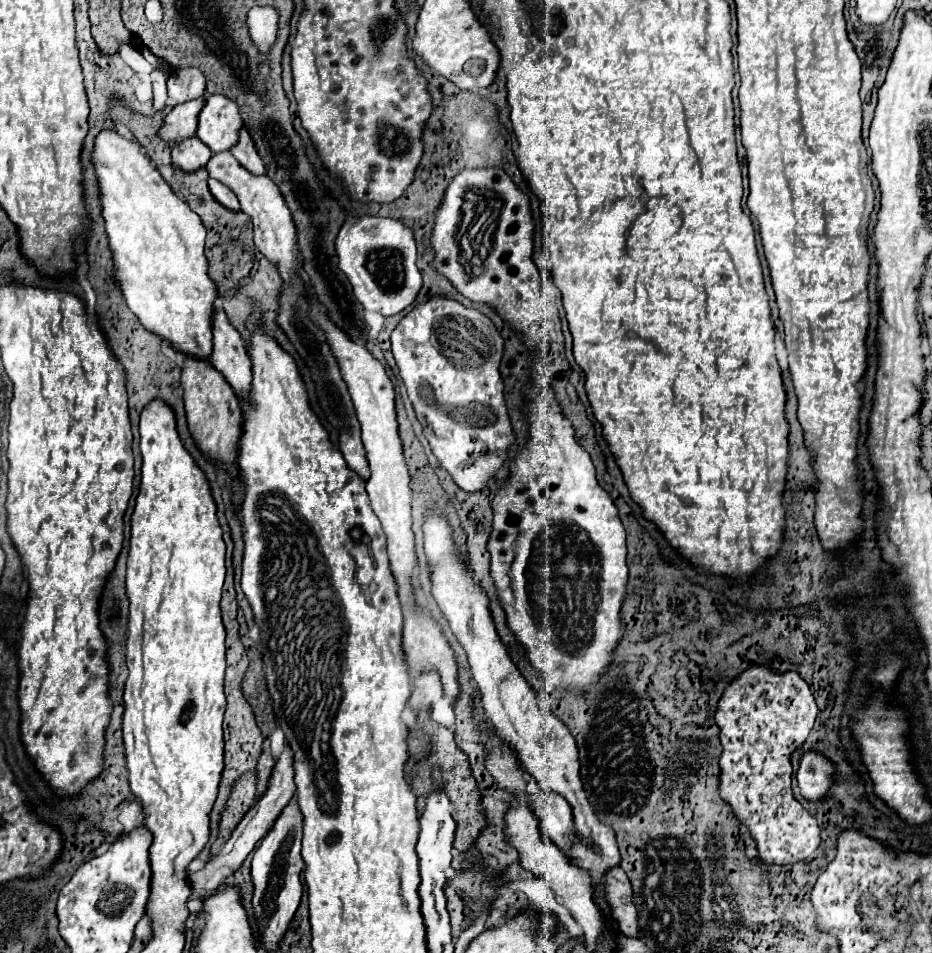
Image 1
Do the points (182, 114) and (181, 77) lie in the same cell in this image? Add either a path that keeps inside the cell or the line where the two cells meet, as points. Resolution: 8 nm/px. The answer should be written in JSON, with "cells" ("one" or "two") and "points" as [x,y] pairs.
{"cells":"two","points":[[174,106],[178,104],[183,104],[184,102],[189,102],[190,100],[195,100],[196,98],[200,98],[200,96],[206,95]]}

